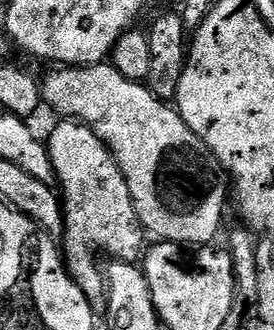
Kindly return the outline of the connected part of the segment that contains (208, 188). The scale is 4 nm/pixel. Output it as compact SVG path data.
M103 64L100 66L63 66L54 68L50 75L40 82L42 92L42 102L50 105L52 109L66 120L77 120L83 126L90 126L92 132L96 132L96 136L100 136L100 140L110 150L111 156L114 158L114 165L120 171L124 172L124 180L128 184L128 192L132 192L132 204L136 208L136 216L142 222L142 229L147 235L155 234L155 239L164 242L177 242L194 246L193 248L202 248L210 242L218 234L218 229L222 226L222 213L226 210L226 198L228 202L228 175L224 167L216 160L216 156L208 148L208 144L204 144L204 140L200 140L200 136L196 136L196 132L192 132L192 128L188 128L188 124L184 124L184 120L179 116L177 109L169 102L163 102L161 98L157 98L149 88L141 81L134 81L125 78L113 64Z

